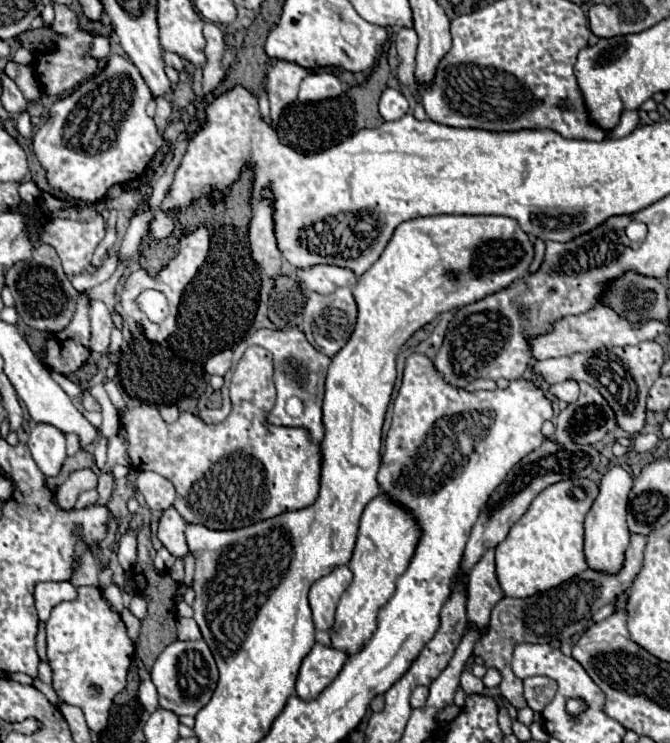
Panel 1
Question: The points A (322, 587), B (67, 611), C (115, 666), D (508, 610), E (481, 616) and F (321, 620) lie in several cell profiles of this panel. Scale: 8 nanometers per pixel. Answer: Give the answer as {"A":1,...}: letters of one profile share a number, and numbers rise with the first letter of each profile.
{"A":1,"B":2,"C":2,"D":3,"E":4,"F":1}

